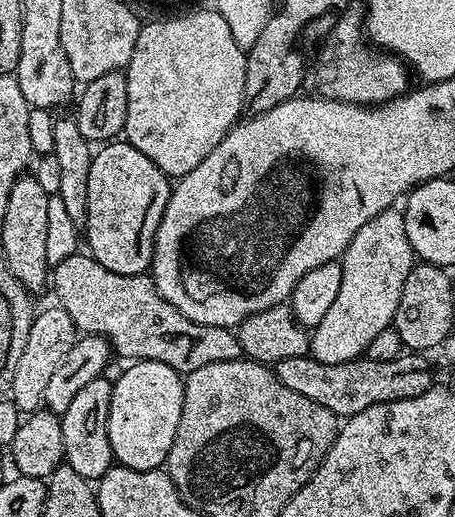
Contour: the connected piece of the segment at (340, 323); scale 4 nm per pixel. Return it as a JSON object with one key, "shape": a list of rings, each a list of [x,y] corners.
{"shape":[[[391,208],[380,212],[356,236],[352,236],[352,244],[342,253],[342,271],[340,272],[340,292],[336,292],[336,301],[328,308],[324,320],[313,327],[310,334],[309,357],[320,360],[320,364],[344,364],[353,358],[365,355],[368,344],[376,340],[377,334],[391,329],[396,316],[396,304],[400,304],[400,292],[404,292],[404,280],[408,280],[408,272],[416,265],[416,255],[412,244],[408,244],[408,232],[404,232],[404,216],[402,210]]]}

